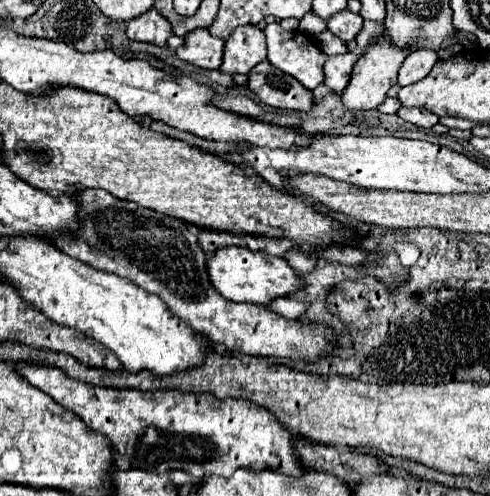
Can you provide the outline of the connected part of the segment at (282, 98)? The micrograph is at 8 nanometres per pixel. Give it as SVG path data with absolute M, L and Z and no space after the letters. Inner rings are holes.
M268 60L254 66L248 74L248 88L272 108L308 112L314 106L312 90L304 88L296 78L268 64Z

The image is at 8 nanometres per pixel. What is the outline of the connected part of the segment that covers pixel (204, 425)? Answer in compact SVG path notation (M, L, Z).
M16 362L16 372L36 388L52 396L62 408L72 410L84 424L106 436L114 450L124 454L134 468L162 474L166 470L186 470L194 480L202 476L230 476L236 468L278 466L288 474L298 474L302 464L292 450L290 432L278 420L250 400L220 400L214 394L182 390L130 390L92 386L70 378L56 366L36 366Z

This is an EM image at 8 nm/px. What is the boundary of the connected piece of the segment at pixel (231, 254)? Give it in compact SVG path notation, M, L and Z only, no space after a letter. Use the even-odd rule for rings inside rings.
M240 246L218 248L214 256L206 260L206 270L208 270L210 284L216 288L216 292L232 302L268 304L270 300L292 294L302 286L302 280L298 280L296 272L288 266L284 258L270 256L264 252L252 252Z

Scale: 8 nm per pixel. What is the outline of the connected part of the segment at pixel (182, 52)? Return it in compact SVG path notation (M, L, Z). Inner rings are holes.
M198 28L186 34L184 44L176 50L176 54L184 62L212 70L220 66L222 50L224 50L224 40L212 36L206 28Z

